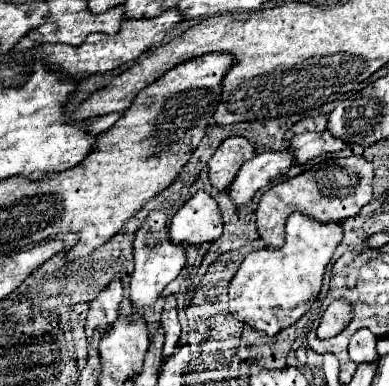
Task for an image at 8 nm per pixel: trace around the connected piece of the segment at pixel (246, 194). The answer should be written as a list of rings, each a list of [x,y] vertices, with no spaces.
[[[290,148],[278,152],[262,152],[252,160],[244,162],[238,170],[234,182],[230,184],[230,196],[238,206],[250,202],[256,190],[264,188],[270,180],[280,174],[286,174],[294,164],[294,152]]]

